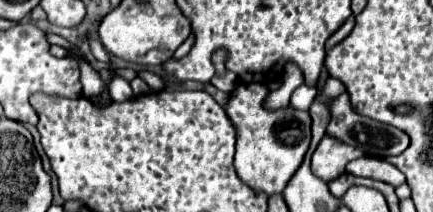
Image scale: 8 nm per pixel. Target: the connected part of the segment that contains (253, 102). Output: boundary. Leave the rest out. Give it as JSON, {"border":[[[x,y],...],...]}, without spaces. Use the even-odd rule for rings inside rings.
{"border":[[[239,84],[237,90],[229,98],[229,106],[225,108],[237,126],[237,154],[235,154],[235,170],[237,176],[255,192],[263,192],[267,196],[281,194],[303,162],[303,156],[311,142],[311,116],[309,112],[299,112],[295,108],[281,108],[275,112],[265,110],[261,104],[267,96],[265,84]]]}

